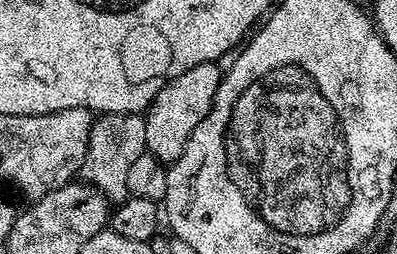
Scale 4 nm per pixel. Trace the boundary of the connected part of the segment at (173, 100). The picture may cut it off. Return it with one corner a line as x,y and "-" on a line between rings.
217,63
195,65
195,69
187,69
187,73
179,73
169,83
159,89
153,102
144,112
143,118
147,137
145,149
158,159
159,162
171,165
187,149
187,141
191,141
191,133
199,129
199,121
211,113
211,105
215,101
215,93
221,84
222,68

